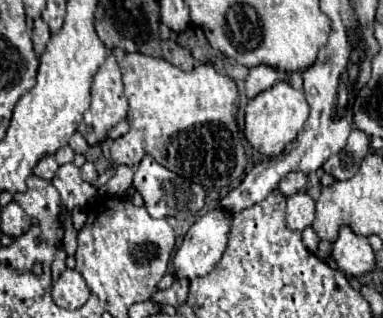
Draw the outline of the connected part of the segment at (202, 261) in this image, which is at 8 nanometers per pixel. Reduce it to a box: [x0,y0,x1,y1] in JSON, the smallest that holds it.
[172,211,230,279]

